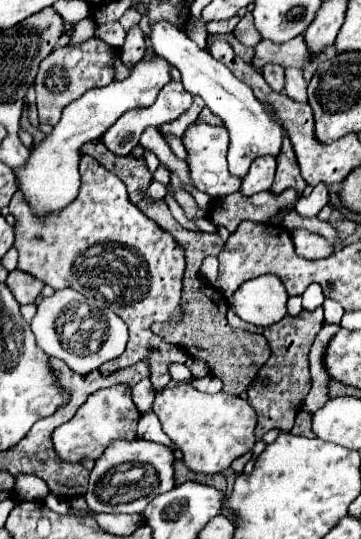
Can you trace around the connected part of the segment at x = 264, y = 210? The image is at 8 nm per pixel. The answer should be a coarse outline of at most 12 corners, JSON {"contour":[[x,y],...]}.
{"contour":[[297,191],[231,193],[211,203],[209,219],[235,231],[239,221],[271,223],[295,205]]}

